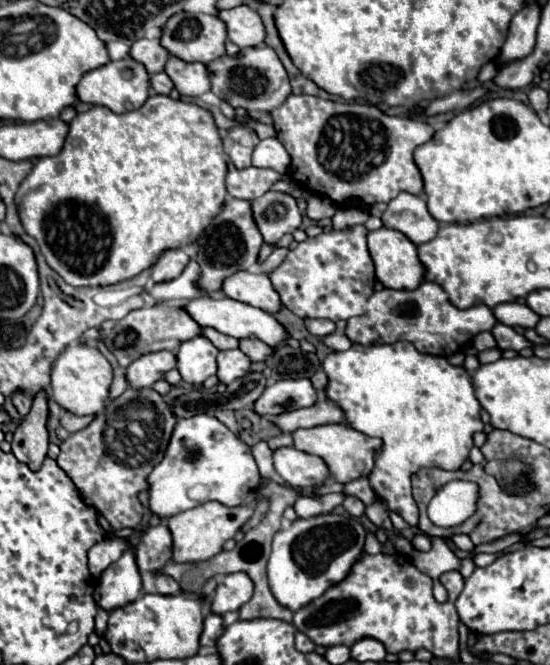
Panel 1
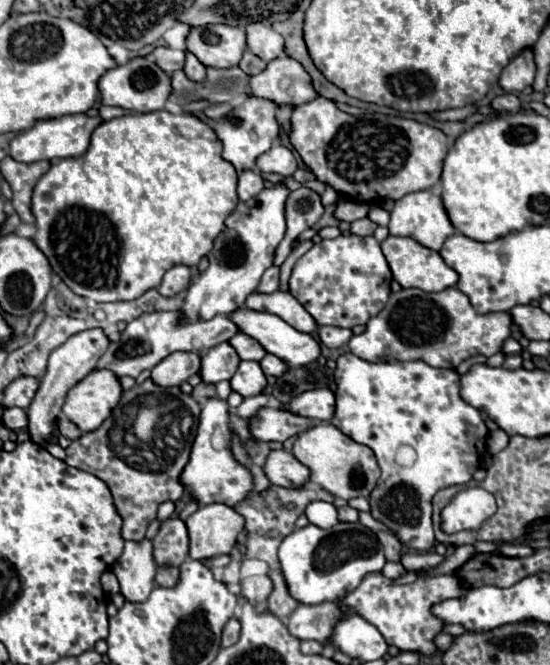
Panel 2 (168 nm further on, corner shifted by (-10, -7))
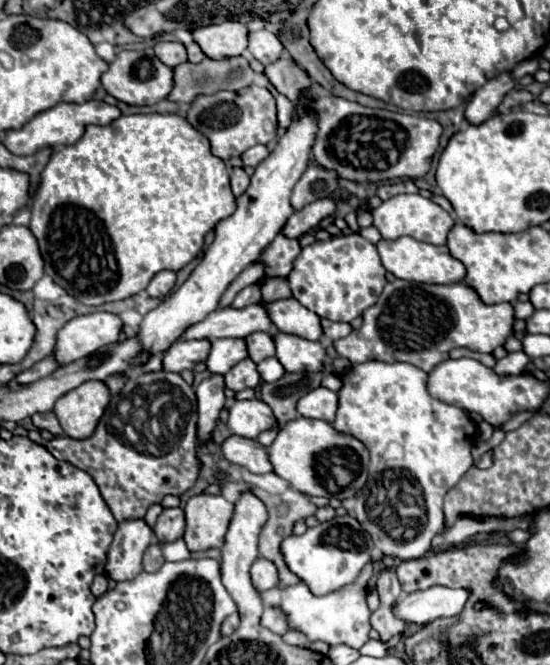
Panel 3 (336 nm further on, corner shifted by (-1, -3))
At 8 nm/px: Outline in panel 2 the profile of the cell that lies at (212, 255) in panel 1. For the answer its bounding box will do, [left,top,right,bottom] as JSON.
[180,181,290,319]

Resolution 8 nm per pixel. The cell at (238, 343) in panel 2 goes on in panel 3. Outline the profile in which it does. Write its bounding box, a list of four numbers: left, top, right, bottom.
[245,333,275,363]

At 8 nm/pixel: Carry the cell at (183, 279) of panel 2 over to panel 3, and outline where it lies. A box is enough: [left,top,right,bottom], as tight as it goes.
[147,271,177,297]

